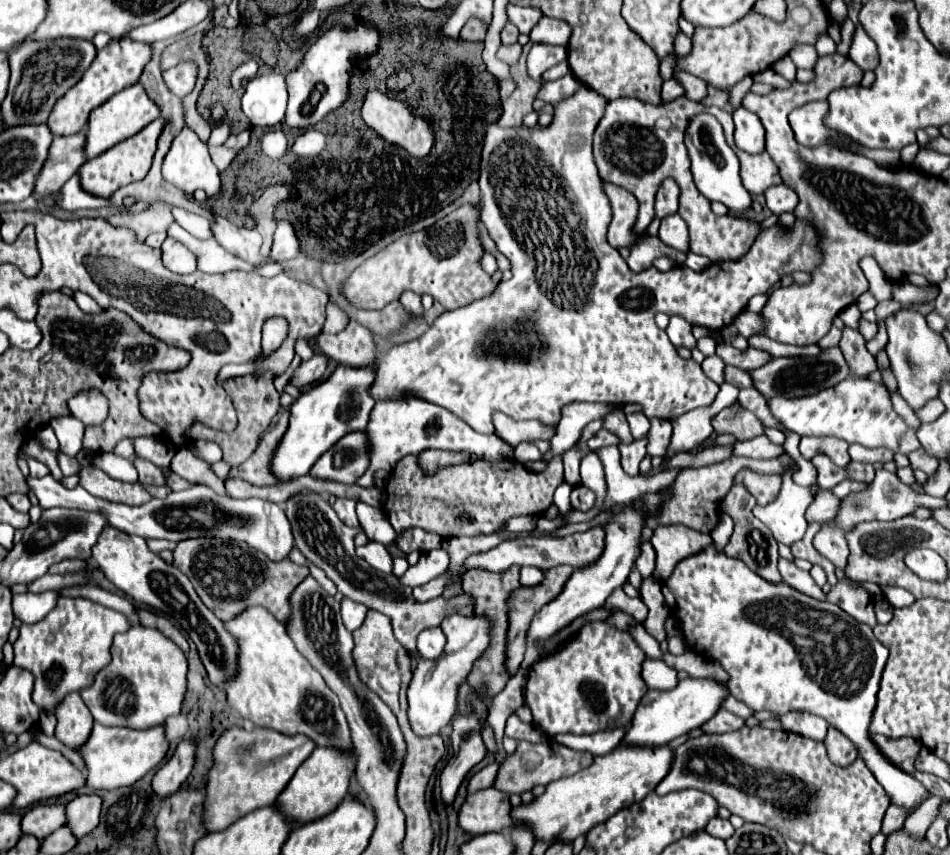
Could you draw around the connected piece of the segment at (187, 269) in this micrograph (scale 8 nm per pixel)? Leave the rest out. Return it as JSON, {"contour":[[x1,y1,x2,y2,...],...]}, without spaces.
{"contour":[[166,237,162,243,162,263,178,275,190,275,196,271,196,253,192,253,188,247,178,243,176,239]]}

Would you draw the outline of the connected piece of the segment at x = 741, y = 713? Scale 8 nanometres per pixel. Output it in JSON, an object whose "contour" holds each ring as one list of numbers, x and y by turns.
{"contour":[[729,695,724,703,721,705,722,709,726,709,735,715,747,719,748,717,754,715,754,711,748,708,743,702,737,700,732,695]]}

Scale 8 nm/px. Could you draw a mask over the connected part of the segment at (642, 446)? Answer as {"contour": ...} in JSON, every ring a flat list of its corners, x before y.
{"contour":[[646,439,634,441,630,445,620,445,620,453,622,453,622,469,628,477,636,477,638,475,638,465,646,455]]}

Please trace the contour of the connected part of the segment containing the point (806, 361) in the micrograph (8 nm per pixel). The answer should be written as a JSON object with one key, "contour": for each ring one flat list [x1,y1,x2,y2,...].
{"contour":[[830,347,830,349,824,349,816,357,780,357,780,359,774,359,774,361,766,363,764,367,754,369,750,375,754,379,756,389,764,397,774,397,774,395,804,397,804,395,814,395,822,389,834,387,836,383,844,381,850,375,850,371,848,371,848,365,846,365,840,349]]}

